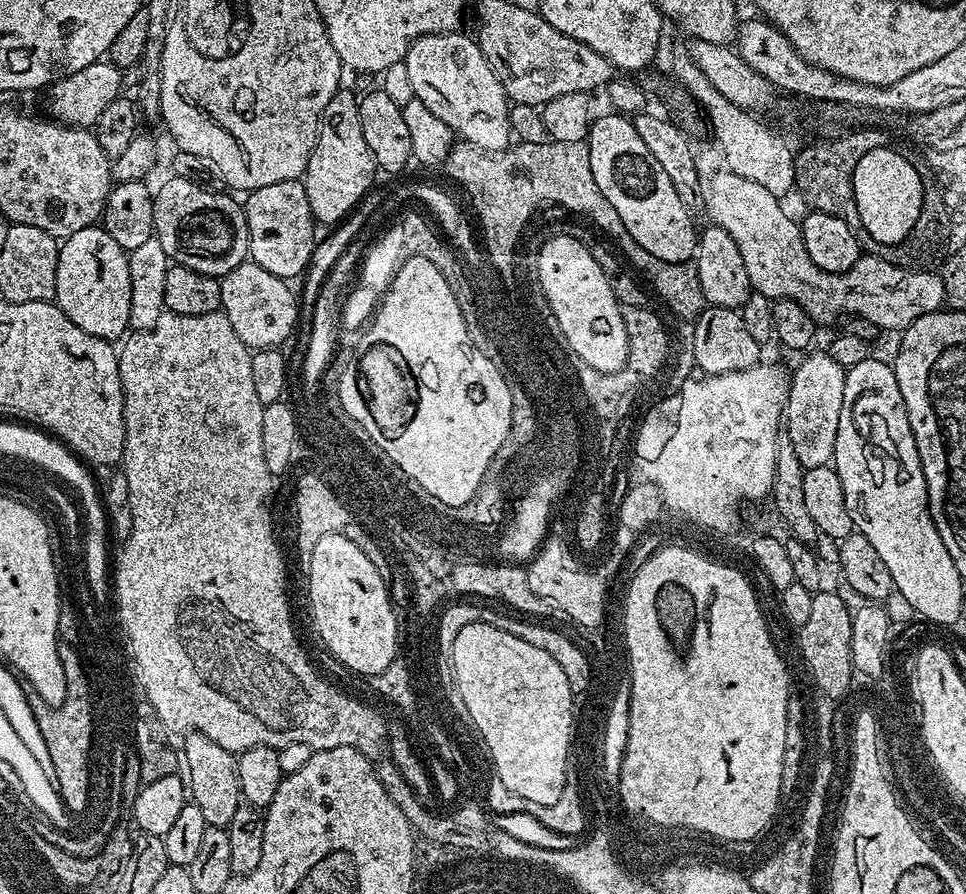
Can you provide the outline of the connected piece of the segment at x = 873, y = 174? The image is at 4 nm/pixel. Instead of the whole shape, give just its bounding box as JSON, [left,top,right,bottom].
[853,147,924,244]

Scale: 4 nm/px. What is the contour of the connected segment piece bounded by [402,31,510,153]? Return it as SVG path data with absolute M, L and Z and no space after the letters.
M459 31L418 38L404 55L402 63L410 73L410 86L414 86L417 100L422 101L434 114L438 114L438 118L442 118L442 122L446 122L446 126L450 126L453 133L459 128L482 128L482 134L476 134L476 138L471 136L467 143L481 148L483 152L496 153L496 118L508 117L510 101L475 39L471 35L464 35L463 31Z

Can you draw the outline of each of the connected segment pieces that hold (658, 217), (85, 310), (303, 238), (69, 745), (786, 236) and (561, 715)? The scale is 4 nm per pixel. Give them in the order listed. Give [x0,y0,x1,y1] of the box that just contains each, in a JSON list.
[[586,115,698,263],[54,226,129,342],[242,180,316,281],[24,643,88,808],[702,170,944,333],[453,622,572,806]]

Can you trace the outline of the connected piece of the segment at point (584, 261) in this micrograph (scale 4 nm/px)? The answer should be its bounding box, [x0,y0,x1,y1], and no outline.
[536,236,628,371]

